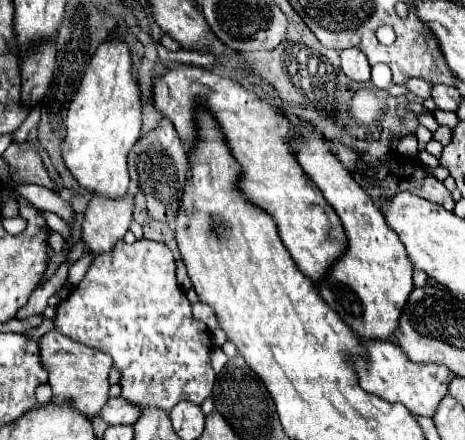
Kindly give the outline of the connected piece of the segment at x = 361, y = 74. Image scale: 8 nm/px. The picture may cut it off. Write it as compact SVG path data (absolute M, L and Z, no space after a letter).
M360 48L342 50L342 70L354 82L370 80L370 64L368 64L366 54L362 54Z

